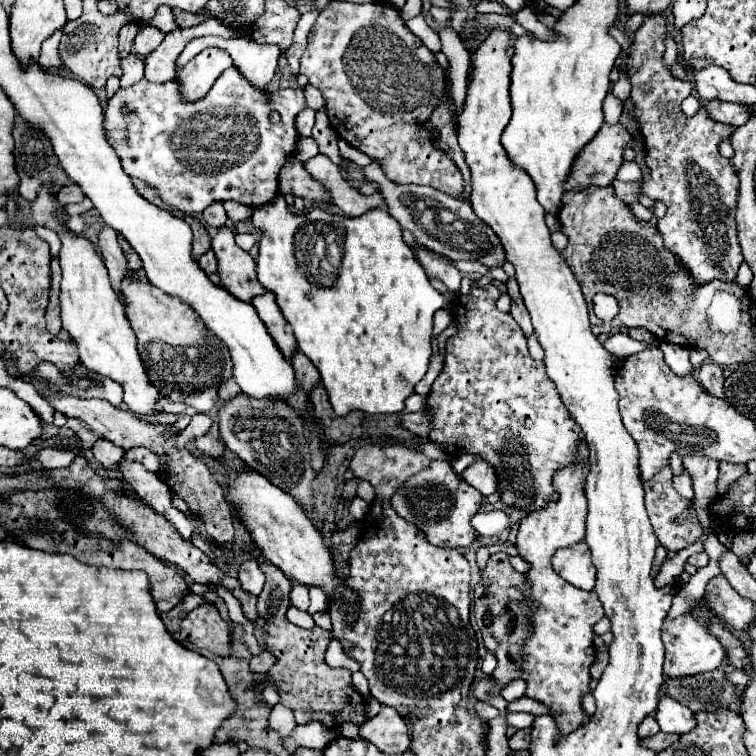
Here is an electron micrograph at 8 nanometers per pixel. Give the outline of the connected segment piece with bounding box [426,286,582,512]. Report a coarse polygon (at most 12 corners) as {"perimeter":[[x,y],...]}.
{"perimeter":[[498,288],[452,300],[460,332],[428,438],[482,454],[502,502],[556,496],[582,430]]}

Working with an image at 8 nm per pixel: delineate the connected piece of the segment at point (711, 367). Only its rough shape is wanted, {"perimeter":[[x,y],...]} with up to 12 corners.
{"perimeter":[[702,364],[700,384],[714,396],[724,398],[722,366]]}

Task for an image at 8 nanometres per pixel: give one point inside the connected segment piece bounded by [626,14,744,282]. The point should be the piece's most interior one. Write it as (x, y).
(688, 174)

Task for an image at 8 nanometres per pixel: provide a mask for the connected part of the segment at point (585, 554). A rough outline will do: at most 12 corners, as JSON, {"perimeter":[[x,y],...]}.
{"perimeter":[[584,542],[556,550],[552,568],[572,586],[594,590],[596,568]]}

